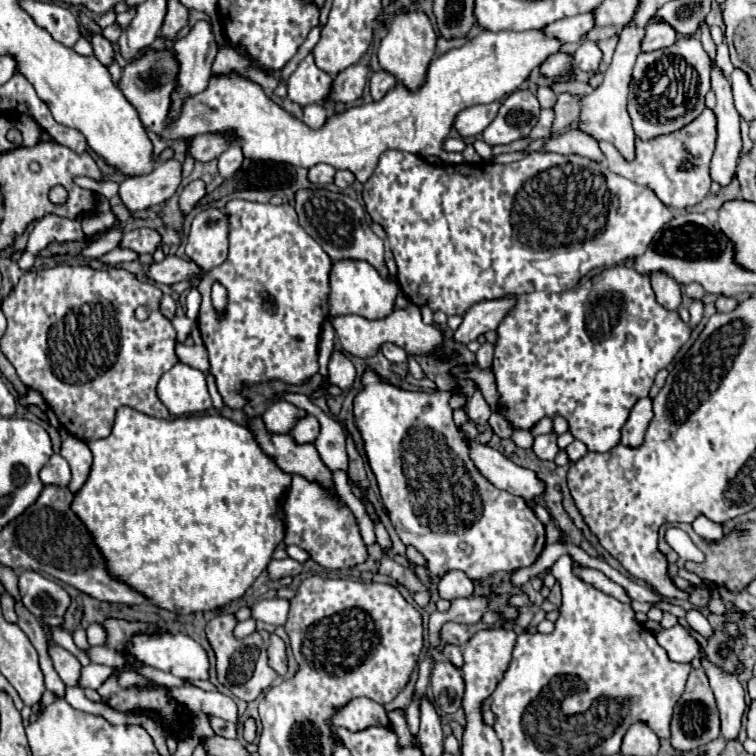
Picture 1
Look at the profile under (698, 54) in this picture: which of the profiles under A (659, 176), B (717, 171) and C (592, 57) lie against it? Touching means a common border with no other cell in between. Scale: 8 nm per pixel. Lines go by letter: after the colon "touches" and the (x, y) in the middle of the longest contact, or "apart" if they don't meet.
A: touches (680, 127)
B: touches (710, 74)
C: apart

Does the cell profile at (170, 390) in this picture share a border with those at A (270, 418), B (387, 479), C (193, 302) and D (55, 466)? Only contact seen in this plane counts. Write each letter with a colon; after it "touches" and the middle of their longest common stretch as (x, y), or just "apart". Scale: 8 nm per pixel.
A: apart
B: apart
C: apart
D: apart

